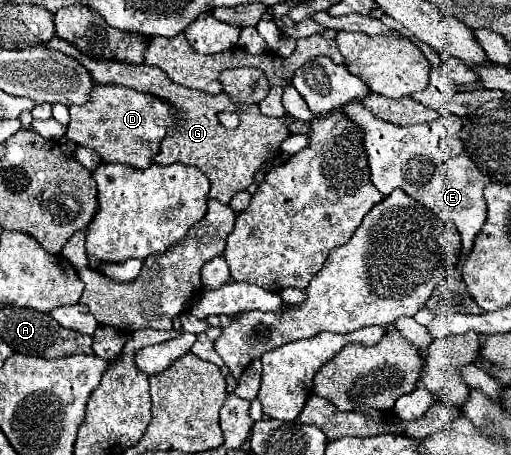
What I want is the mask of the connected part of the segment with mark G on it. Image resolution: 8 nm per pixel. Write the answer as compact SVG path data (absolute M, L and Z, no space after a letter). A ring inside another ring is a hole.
M53 36L49 42L43 42L47 48L55 48L65 52L67 56L77 58L93 76L95 82L99 84L115 84L115 86L125 86L133 88L137 92L147 92L163 102L167 102L175 110L175 126L171 126L161 142L161 154L155 156L155 162L159 164L173 164L173 162L183 162L183 164L195 164L197 168L203 170L203 174L211 182L209 198L215 198L223 204L229 204L231 198L247 190L253 174L263 166L265 160L275 158L279 154L279 144L289 136L287 130L287 118L269 118L263 116L259 106L247 106L243 110L235 108L233 102L229 102L227 94L205 94L201 90L191 90L187 86L175 84L163 74L161 68L157 66L147 66L147 64L129 64L129 62L117 62L117 60L95 60L87 58L83 52L79 52L71 42ZM221 112L237 112L241 118L239 126L235 130L229 130L221 126L219 114Z

